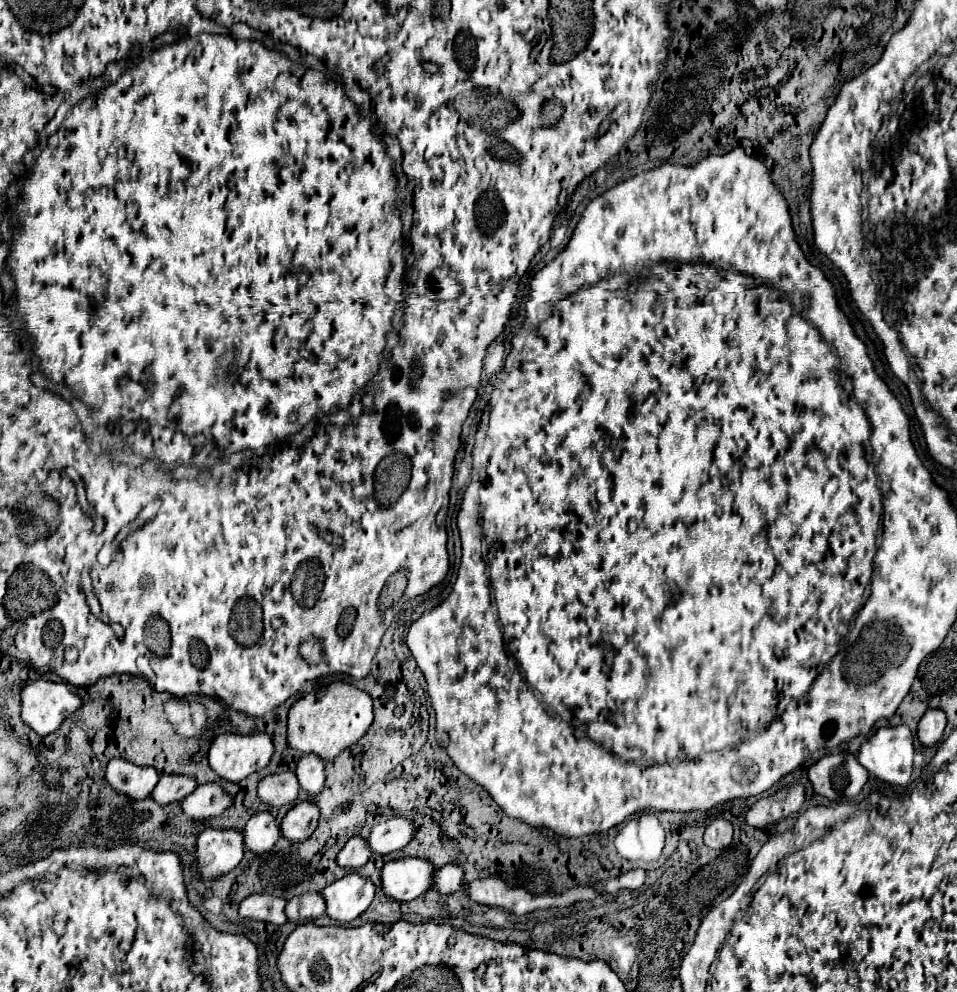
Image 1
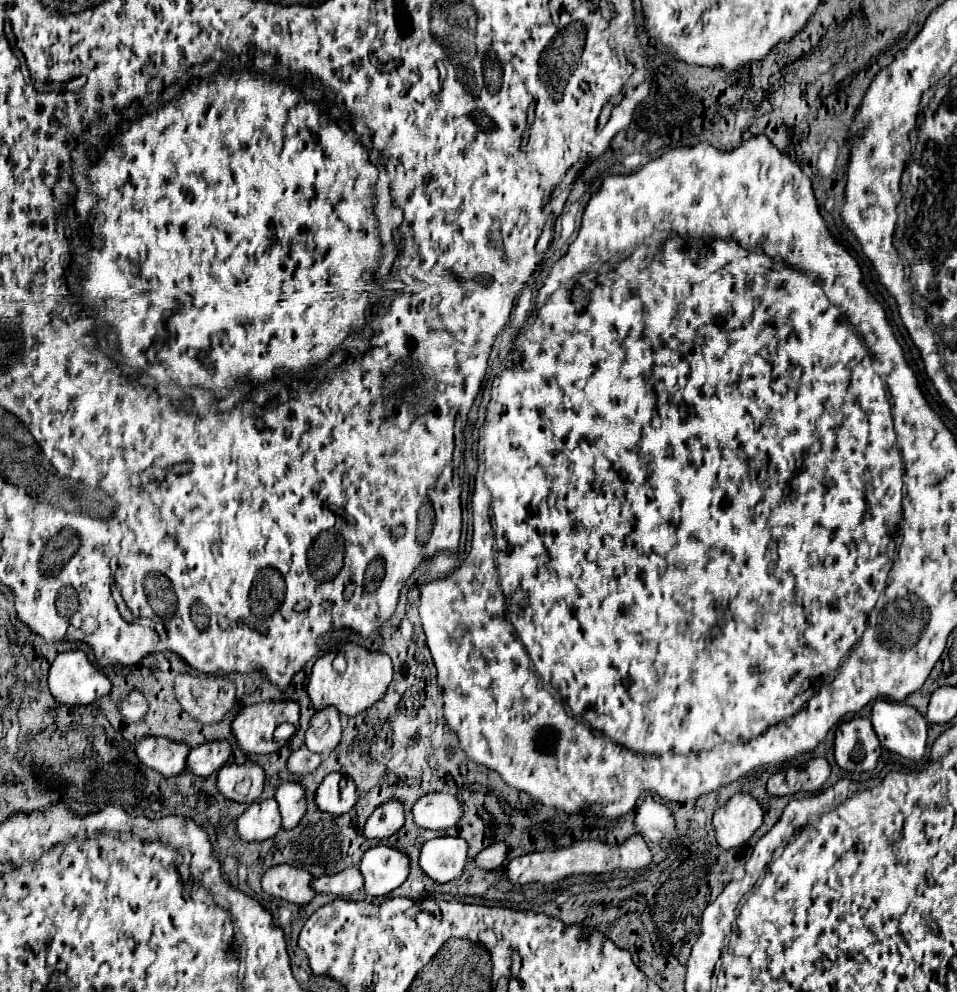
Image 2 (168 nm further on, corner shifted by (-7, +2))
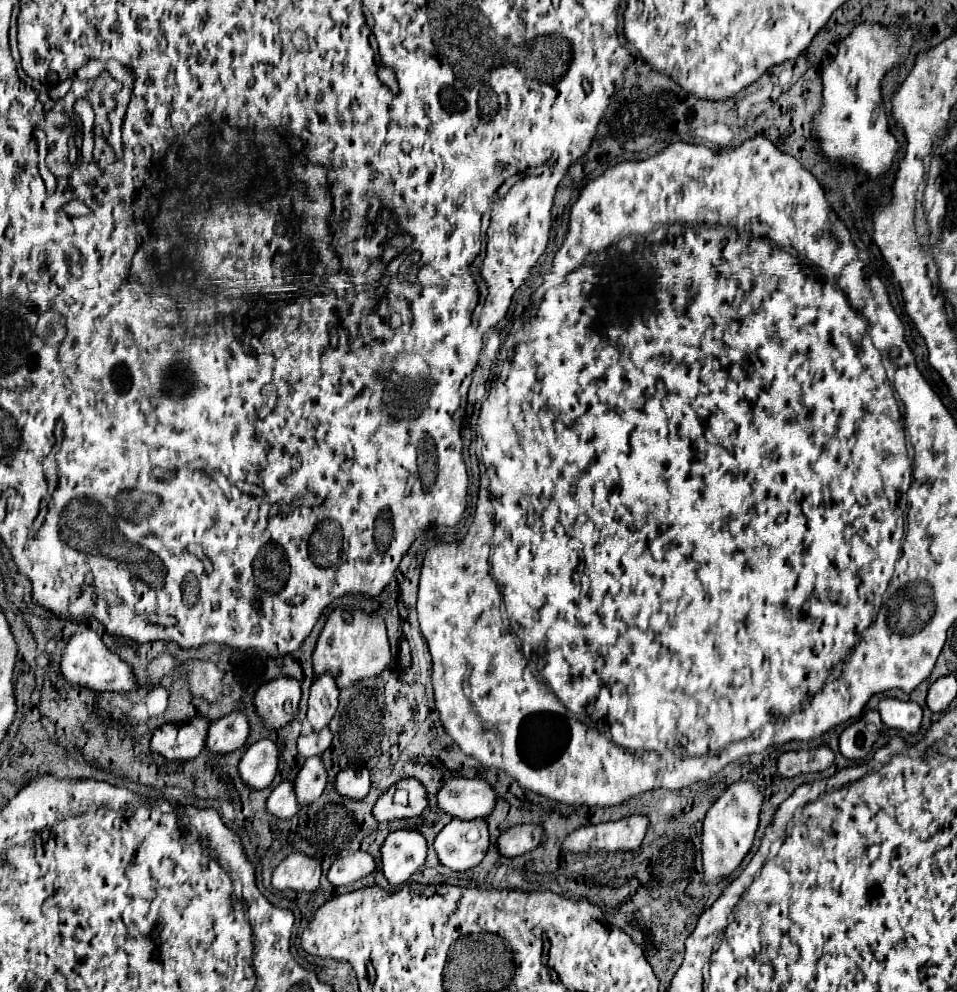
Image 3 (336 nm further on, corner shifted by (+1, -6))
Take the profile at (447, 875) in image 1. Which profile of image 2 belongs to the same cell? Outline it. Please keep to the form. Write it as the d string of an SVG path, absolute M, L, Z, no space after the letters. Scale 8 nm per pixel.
M493 843L493 845L489 845L487 849L483 849L483 851L473 859L473 863L475 863L475 867L479 867L479 869L493 871L493 869L497 869L497 867L503 863L505 853L507 853L505 843Z

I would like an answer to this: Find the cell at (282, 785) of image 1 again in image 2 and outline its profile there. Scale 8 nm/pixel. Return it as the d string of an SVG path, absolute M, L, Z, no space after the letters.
M301 747L299 751L293 751L293 753L291 753L291 757L289 757L289 761L287 761L287 771L289 771L293 777L301 779L301 777L313 773L313 771L319 767L319 763L321 763L319 755L307 751L307 747Z

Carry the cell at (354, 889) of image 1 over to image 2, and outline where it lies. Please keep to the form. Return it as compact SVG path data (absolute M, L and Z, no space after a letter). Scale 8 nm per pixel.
M371 847L357 865L363 877L363 893L367 899L389 895L409 875L407 855L389 847Z

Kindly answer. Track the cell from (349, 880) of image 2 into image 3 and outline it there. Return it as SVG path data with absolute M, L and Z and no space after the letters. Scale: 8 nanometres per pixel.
M353 851L345 857L337 857L327 873L329 881L335 885L335 887L343 887L343 885L349 885L349 883L355 883L357 879L369 875L371 871L375 871L377 863L375 863L375 857L367 851Z

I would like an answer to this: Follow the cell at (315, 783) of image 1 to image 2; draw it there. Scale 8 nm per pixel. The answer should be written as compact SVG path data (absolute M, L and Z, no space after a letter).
M321 711L313 715L311 727L307 729L305 747L317 755L329 755L341 739L341 721L335 711Z

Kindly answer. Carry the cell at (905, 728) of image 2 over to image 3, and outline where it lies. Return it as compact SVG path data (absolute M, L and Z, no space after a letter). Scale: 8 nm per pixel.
M883 699L879 703L879 713L881 721L887 727L897 729L905 737L915 737L917 729L921 725L921 715L923 707L915 701L901 701L901 699Z

